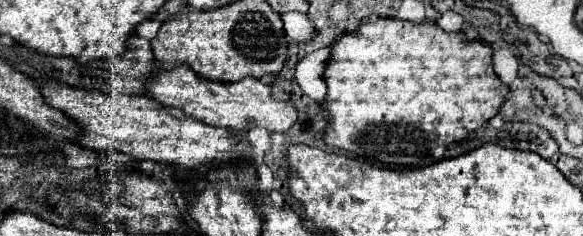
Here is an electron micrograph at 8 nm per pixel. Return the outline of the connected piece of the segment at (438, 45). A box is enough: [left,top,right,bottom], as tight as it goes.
[322,19,508,167]

